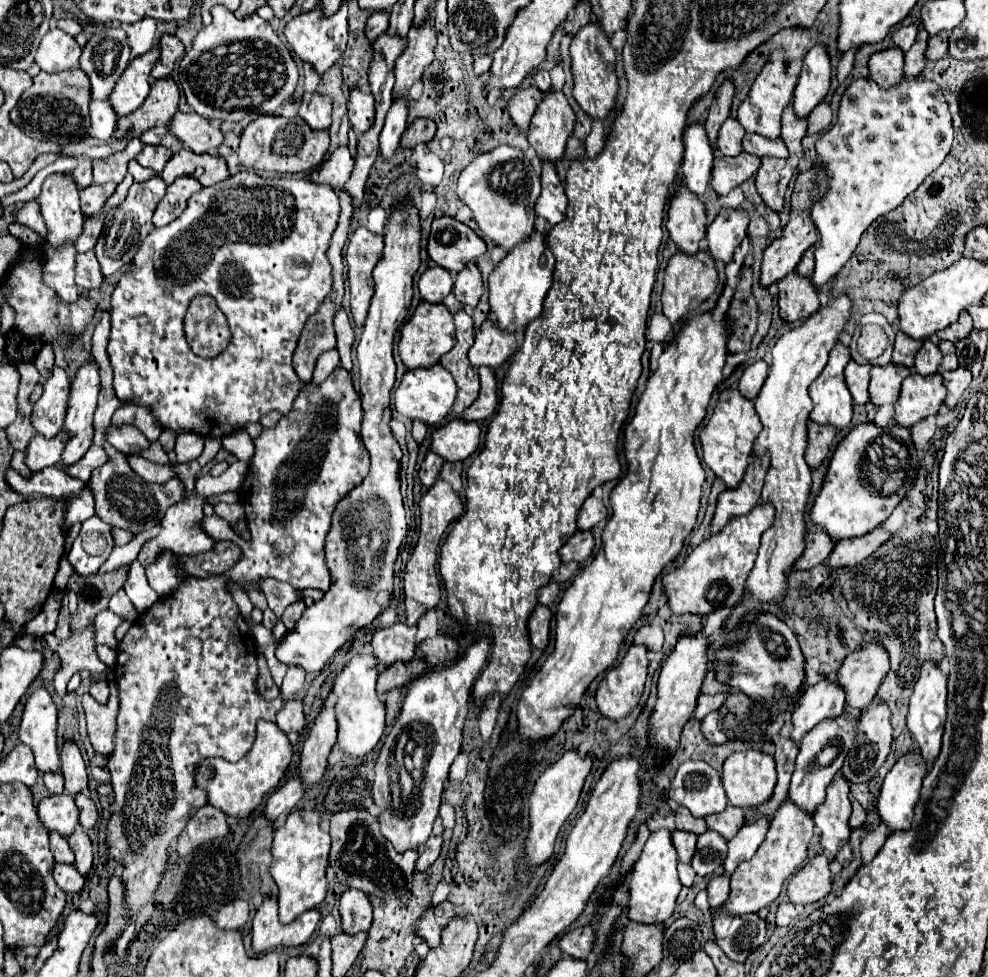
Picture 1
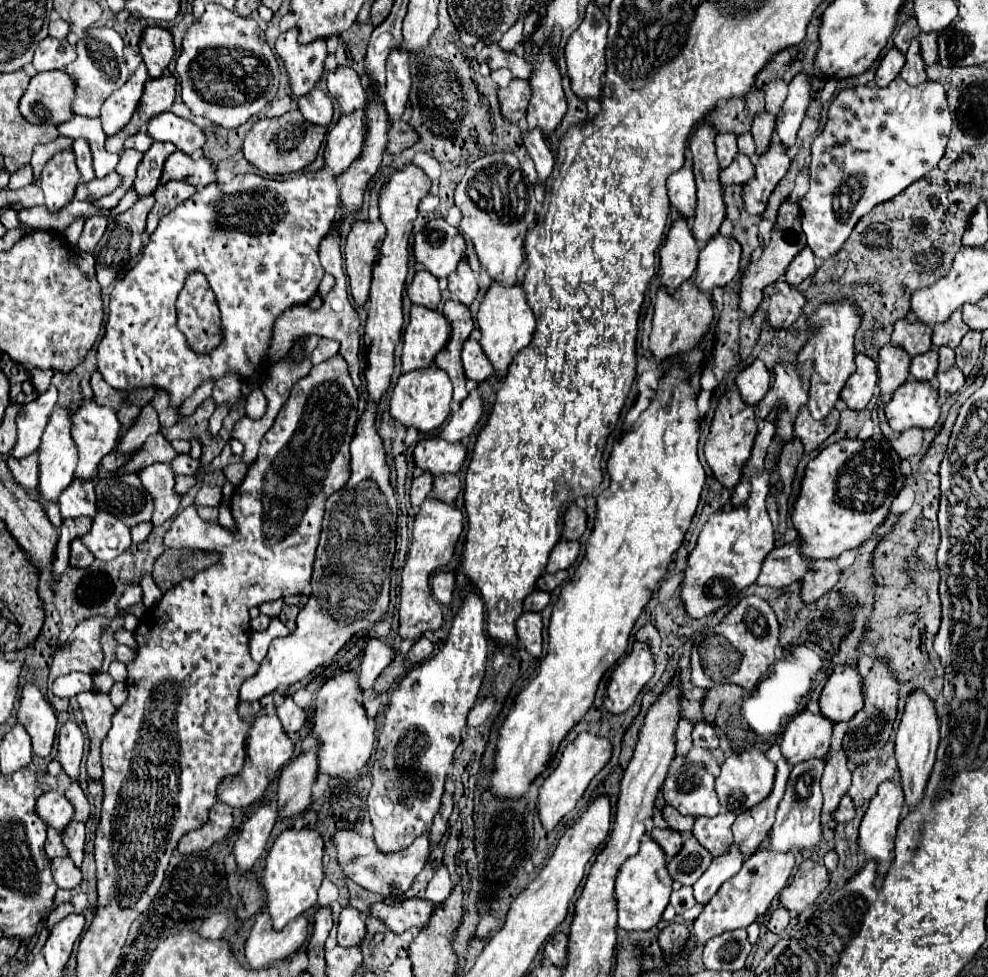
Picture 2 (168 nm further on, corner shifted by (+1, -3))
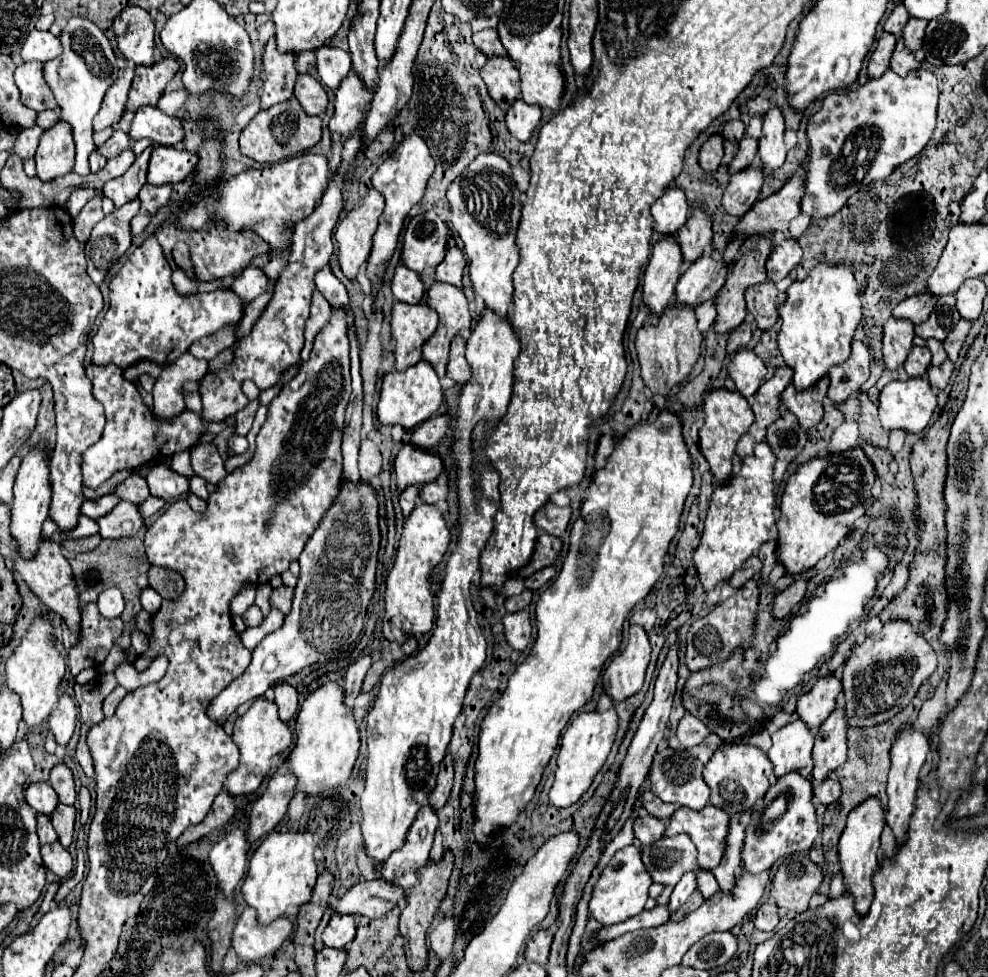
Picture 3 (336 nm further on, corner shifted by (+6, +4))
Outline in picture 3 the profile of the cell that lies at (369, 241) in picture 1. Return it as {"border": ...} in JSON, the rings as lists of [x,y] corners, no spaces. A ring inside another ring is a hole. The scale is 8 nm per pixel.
{"border":[[[370,188],[366,198],[360,202],[360,206],[350,210],[344,218],[340,218],[340,222],[336,226],[336,240],[338,240],[338,252],[340,252],[340,268],[342,268],[342,272],[344,272],[344,276],[348,280],[354,280],[358,270],[360,270],[360,266],[368,260],[368,252],[372,250],[372,236],[376,232],[378,218],[382,214],[382,210],[384,210],[384,198],[380,196],[380,192]]]}

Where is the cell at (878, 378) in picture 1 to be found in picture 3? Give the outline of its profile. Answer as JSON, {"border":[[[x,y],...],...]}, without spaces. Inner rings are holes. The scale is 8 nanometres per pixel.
{"border":[[[888,318],[884,324],[884,362],[886,368],[896,370],[904,364],[914,340],[914,324],[910,320],[894,320]]]}

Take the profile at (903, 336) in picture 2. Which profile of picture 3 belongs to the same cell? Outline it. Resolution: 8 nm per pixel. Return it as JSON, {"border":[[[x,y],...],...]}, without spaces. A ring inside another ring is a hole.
{"border":[[[922,292],[922,294],[916,294],[916,296],[910,296],[908,300],[902,300],[892,316],[896,318],[906,318],[906,320],[912,320],[914,324],[920,324],[920,322],[926,322],[934,304],[936,304],[938,296],[932,296],[930,292]]]}

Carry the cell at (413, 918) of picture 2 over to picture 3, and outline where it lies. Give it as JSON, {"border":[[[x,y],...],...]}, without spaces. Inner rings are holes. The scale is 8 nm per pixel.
{"border":[[[364,880],[354,884],[330,908],[338,914],[362,914],[368,918],[384,916],[390,908],[404,902],[404,892],[392,888],[386,880]]]}

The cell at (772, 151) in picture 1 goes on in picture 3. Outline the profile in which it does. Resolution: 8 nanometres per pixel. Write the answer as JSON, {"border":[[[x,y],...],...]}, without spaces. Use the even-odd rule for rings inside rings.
{"border":[[[728,120],[728,122],[724,124],[722,136],[724,136],[726,140],[740,140],[740,138],[744,136],[744,130],[746,130],[746,126],[742,124],[742,120]]]}

